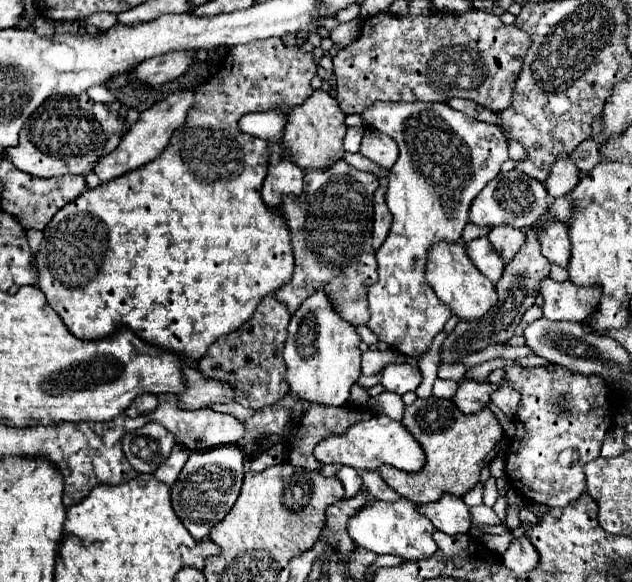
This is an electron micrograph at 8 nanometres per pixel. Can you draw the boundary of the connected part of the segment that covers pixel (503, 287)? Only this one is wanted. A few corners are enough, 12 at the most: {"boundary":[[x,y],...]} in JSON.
{"boundary":[[534,229],[496,283],[488,319],[460,321],[442,363],[504,343],[534,305],[550,263]]}

